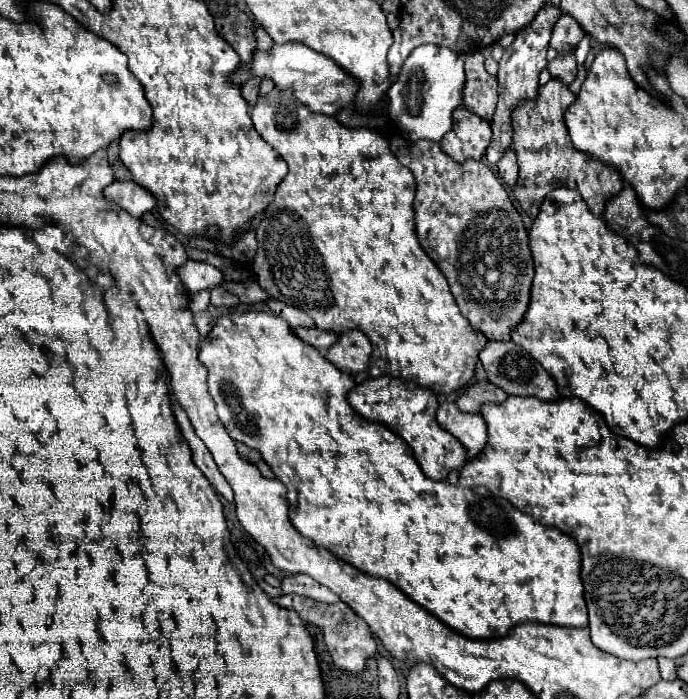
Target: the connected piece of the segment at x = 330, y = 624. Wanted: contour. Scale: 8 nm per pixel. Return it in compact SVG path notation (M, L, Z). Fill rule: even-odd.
M283 594L283 596L275 598L275 602L283 608L293 608L301 616L301 620L305 620L309 624L315 624L323 630L327 650L333 656L333 662L337 664L337 668L341 668L341 670L363 672L365 664L367 664L367 658L377 652L377 644L373 640L373 634L371 634L369 626L345 602L323 604L323 602L315 602L311 598L299 596L299 594Z

